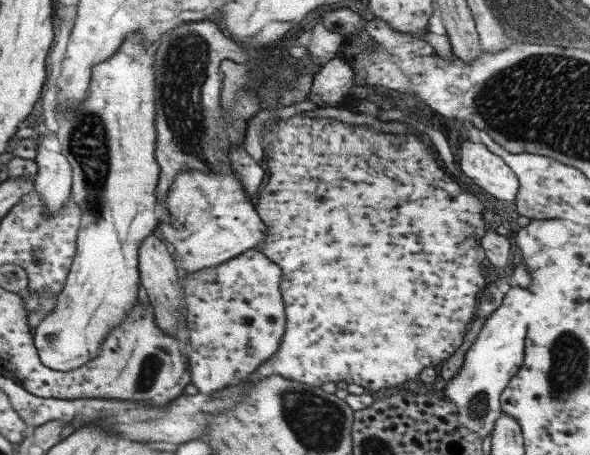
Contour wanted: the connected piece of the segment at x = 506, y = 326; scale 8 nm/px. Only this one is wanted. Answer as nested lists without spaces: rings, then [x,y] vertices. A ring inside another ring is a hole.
[[[511,287],[505,293],[501,306],[488,315],[475,342],[465,352],[464,364],[459,368],[457,376],[447,381],[444,393],[456,404],[457,419],[463,427],[467,427],[480,437],[492,433],[493,426],[502,413],[501,393],[523,364],[523,343],[527,323],[521,321],[521,311],[525,311],[529,301],[531,301],[529,289]]]

